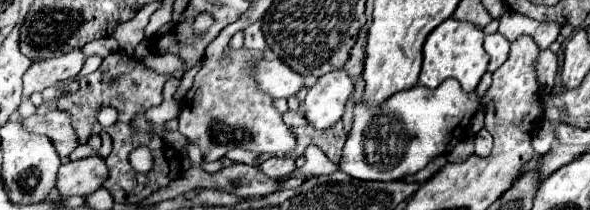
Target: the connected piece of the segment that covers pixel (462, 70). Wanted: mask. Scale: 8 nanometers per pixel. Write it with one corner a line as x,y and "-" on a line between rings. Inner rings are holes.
455,18
445,20
439,24
429,36
423,46
423,68
419,74
419,82
427,88
437,88
443,80
455,78
463,92
471,92
477,88
481,76
487,72
487,52
483,50
483,30
477,26
471,26
469,22
459,22

